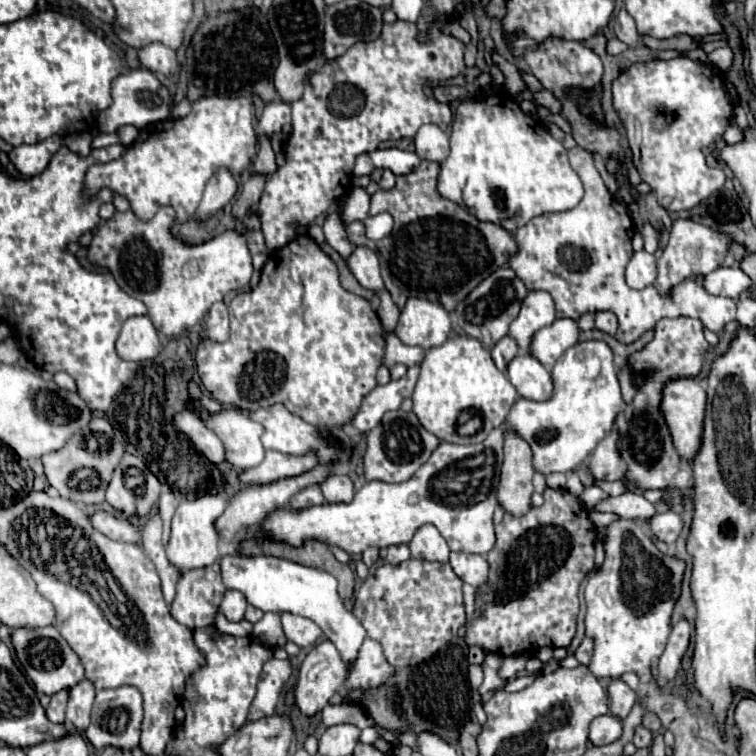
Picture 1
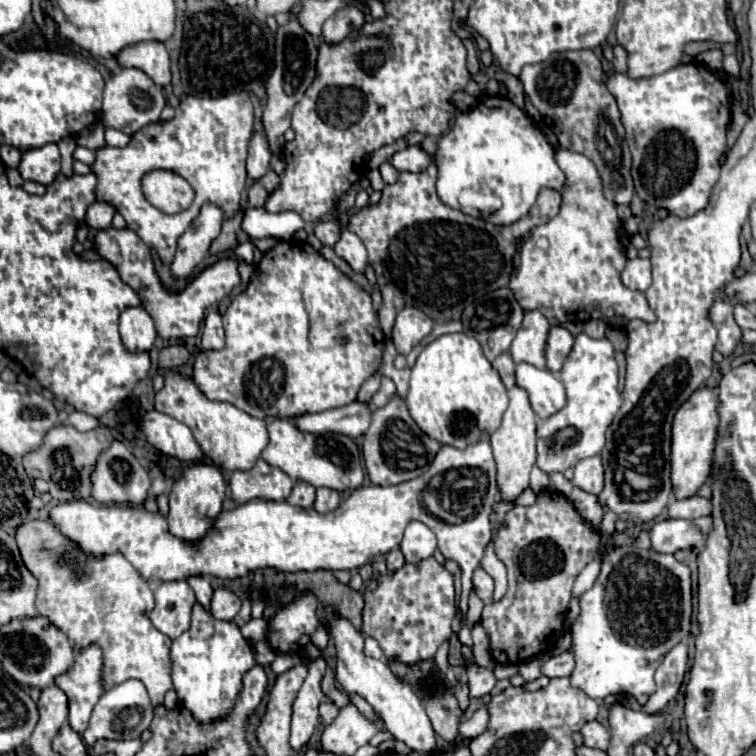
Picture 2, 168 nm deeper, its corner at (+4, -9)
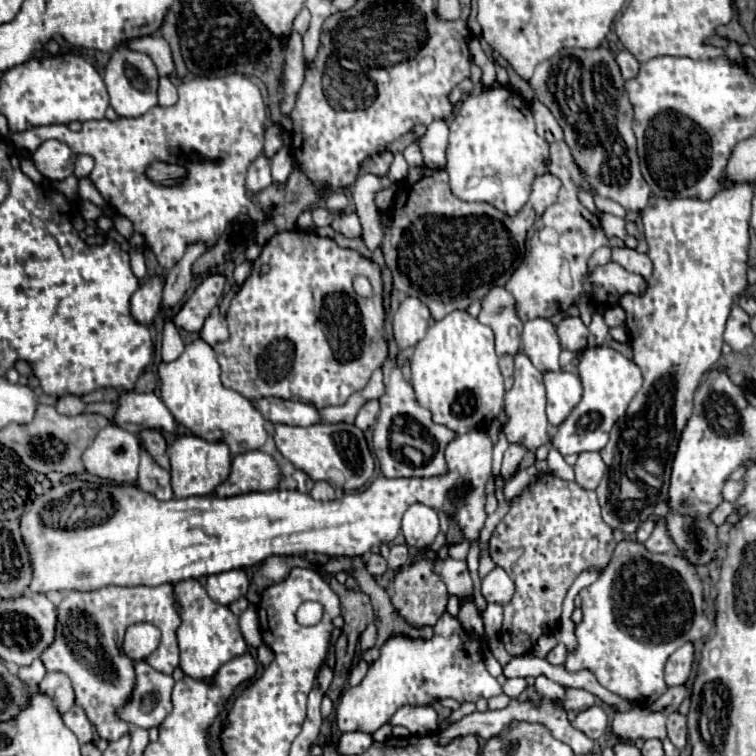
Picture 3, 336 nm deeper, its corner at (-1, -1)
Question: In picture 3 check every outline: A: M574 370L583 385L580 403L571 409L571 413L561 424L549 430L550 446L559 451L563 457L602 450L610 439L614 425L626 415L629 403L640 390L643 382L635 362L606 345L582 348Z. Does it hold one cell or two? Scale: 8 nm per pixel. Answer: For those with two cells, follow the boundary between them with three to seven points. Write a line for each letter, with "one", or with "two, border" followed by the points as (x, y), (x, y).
A: one

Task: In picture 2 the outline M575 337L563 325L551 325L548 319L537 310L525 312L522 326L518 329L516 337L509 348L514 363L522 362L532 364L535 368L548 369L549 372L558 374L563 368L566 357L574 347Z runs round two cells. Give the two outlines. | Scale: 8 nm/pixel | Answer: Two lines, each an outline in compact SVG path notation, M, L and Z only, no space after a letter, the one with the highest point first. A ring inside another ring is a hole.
M537 310L525 312L522 326L509 348L514 363L532 364L535 368L547 369L545 348L551 324Z
M551 325L545 358L549 372L558 374L563 368L566 357L574 347L575 337L563 325Z

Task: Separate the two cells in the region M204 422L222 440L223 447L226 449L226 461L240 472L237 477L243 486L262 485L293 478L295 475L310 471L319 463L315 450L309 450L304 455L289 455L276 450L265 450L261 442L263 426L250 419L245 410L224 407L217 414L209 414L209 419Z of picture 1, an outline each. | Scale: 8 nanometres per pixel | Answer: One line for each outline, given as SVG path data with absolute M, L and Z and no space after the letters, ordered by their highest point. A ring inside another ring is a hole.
M224 407L217 414L209 414L204 422L222 440L226 461L239 472L256 467L264 459L263 426L250 419L245 410Z
M265 450L262 462L250 470L238 473L237 477L243 486L268 484L310 471L318 463L319 457L315 450L309 450L304 455Z

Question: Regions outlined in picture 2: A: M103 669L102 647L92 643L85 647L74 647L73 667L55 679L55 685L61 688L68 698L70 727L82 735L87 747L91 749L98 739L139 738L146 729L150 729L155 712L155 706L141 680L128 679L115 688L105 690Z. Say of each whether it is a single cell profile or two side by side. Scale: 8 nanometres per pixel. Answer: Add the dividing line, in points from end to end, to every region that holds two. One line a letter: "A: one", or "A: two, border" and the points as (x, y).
A: two, border (105, 690), (94, 704), (87, 728), (82, 734)

